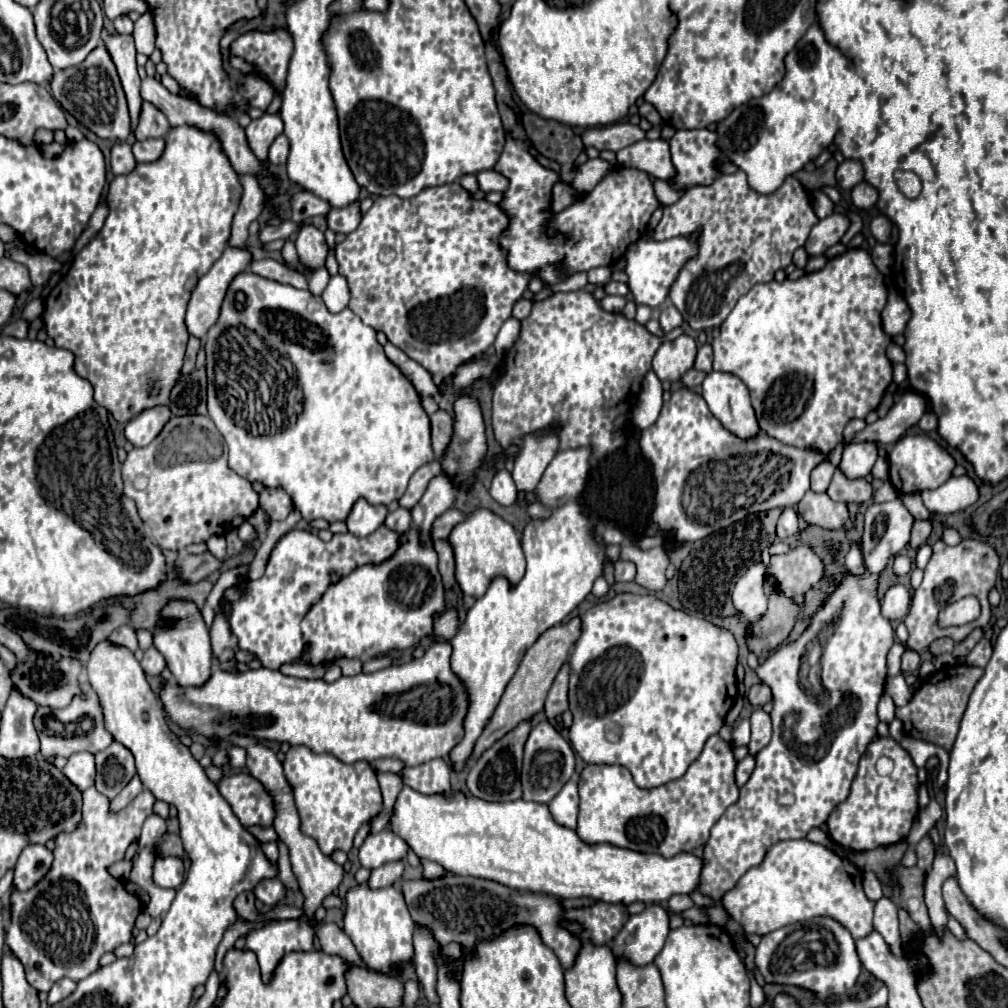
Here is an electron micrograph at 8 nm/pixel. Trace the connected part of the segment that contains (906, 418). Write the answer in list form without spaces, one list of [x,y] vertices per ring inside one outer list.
[[[906,392],[902,394],[902,398],[892,406],[892,410],[888,412],[886,418],[880,418],[878,422],[874,424],[868,424],[862,432],[858,432],[852,440],[844,442],[844,444],[850,444],[850,442],[874,442],[874,444],[894,444],[900,436],[904,436],[904,432],[912,426],[918,424],[918,420],[922,418],[922,414],[926,412],[928,404],[926,404],[926,398],[922,394],[916,394],[916,392]]]

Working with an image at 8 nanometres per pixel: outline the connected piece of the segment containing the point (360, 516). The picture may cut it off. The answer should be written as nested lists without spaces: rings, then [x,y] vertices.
[[[360,498],[352,506],[352,512],[350,512],[346,524],[348,524],[348,530],[352,534],[356,534],[356,536],[368,536],[378,526],[384,524],[386,514],[388,514],[388,508],[386,506],[372,506],[364,498]]]

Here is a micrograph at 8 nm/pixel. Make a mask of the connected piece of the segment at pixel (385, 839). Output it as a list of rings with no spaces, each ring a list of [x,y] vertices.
[[[382,830],[378,834],[368,834],[362,844],[362,860],[364,868],[378,868],[392,860],[402,860],[406,856],[408,844],[396,836],[392,830]]]

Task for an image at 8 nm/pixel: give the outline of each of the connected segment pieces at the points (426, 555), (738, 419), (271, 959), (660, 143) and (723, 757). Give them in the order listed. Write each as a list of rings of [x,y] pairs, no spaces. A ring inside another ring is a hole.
[[[440,472],[434,476],[422,496],[412,508],[412,528],[402,536],[398,552],[378,564],[362,566],[340,582],[332,584],[326,594],[304,618],[304,636],[308,642],[304,660],[320,664],[338,656],[360,658],[362,662],[386,654],[390,650],[414,648],[422,638],[432,632],[432,614],[444,610],[444,586],[438,574],[438,556],[432,550],[430,528],[432,522],[452,508],[460,486],[454,484],[452,476]],[[418,536],[424,538],[426,546],[420,546]]]
[[[710,372],[702,382],[702,398],[710,412],[738,438],[752,438],[760,432],[750,394],[744,382],[730,372]]]
[[[284,920],[284,922],[272,922],[262,928],[254,928],[246,936],[244,950],[250,950],[256,954],[262,980],[266,984],[272,982],[274,970],[278,968],[280,960],[288,952],[310,952],[314,948],[314,930],[306,922],[298,920]]]
[[[664,138],[640,140],[617,152],[616,158],[621,166],[642,170],[660,180],[670,180],[674,174],[674,166],[666,148],[668,142]]]
[[[718,734],[706,740],[702,754],[682,778],[650,790],[638,788],[628,768],[620,764],[588,764],[578,782],[580,814],[576,832],[586,844],[608,842],[644,854],[658,852],[666,858],[692,852],[708,842],[710,828],[728,806],[736,804],[740,788],[736,786],[734,772],[732,744]]]

